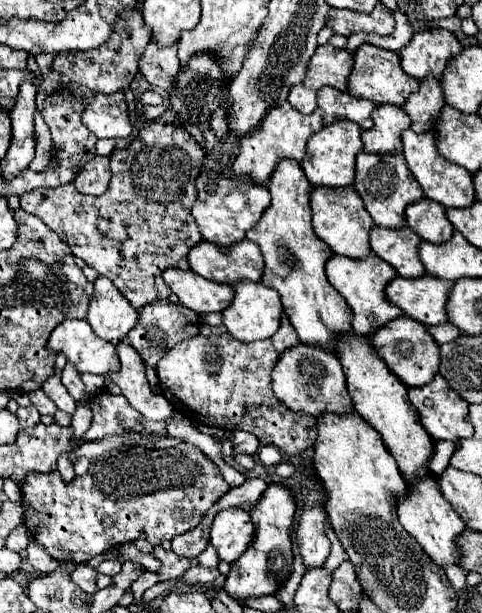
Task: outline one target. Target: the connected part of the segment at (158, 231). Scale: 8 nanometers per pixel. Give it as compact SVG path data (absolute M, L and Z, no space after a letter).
M140 73L134 77L134 83L130 83L130 89L136 93L140 121L148 125L140 129L138 139L132 141L130 147L110 157L112 179L106 193L83 195L70 183L56 189L40 187L24 193L20 199L24 211L40 217L68 243L76 257L110 279L132 307L142 309L154 299L170 297L172 291L164 283L162 271L168 267L188 269L186 255L202 241L190 211L196 201L194 181L200 173L204 151L182 127L144 117L144 105L138 99L152 87Z

